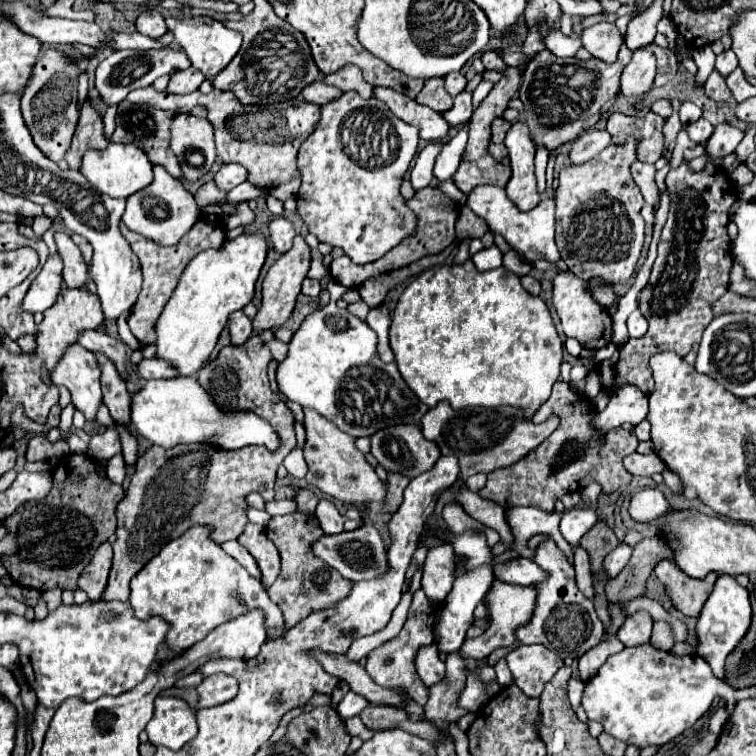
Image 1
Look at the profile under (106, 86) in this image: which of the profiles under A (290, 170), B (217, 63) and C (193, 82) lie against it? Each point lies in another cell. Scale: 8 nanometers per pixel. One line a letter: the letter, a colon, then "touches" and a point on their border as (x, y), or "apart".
A: touches (136, 89)
B: touches (187, 57)
C: touches (181, 70)

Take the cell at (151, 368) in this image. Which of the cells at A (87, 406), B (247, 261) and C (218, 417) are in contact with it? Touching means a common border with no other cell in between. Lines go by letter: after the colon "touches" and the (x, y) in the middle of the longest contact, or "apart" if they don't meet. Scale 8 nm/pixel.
A: apart
B: touches (171, 363)
C: touches (162, 378)

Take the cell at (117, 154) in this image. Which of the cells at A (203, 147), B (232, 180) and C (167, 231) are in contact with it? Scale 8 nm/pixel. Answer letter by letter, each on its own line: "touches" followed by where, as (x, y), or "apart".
A: apart
B: apart
C: touches (147, 186)

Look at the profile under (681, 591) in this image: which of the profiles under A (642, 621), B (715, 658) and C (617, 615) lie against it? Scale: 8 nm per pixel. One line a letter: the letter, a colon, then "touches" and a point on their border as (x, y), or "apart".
A: apart
B: touches (707, 598)
C: touches (659, 562)

